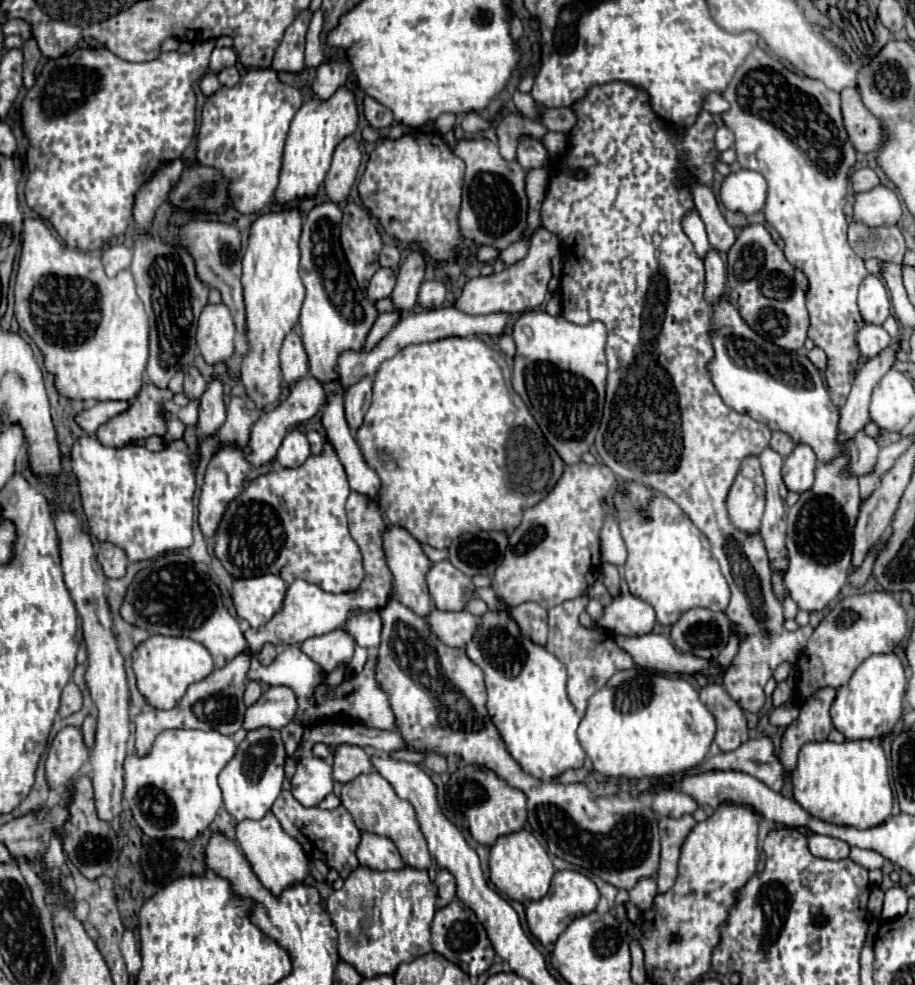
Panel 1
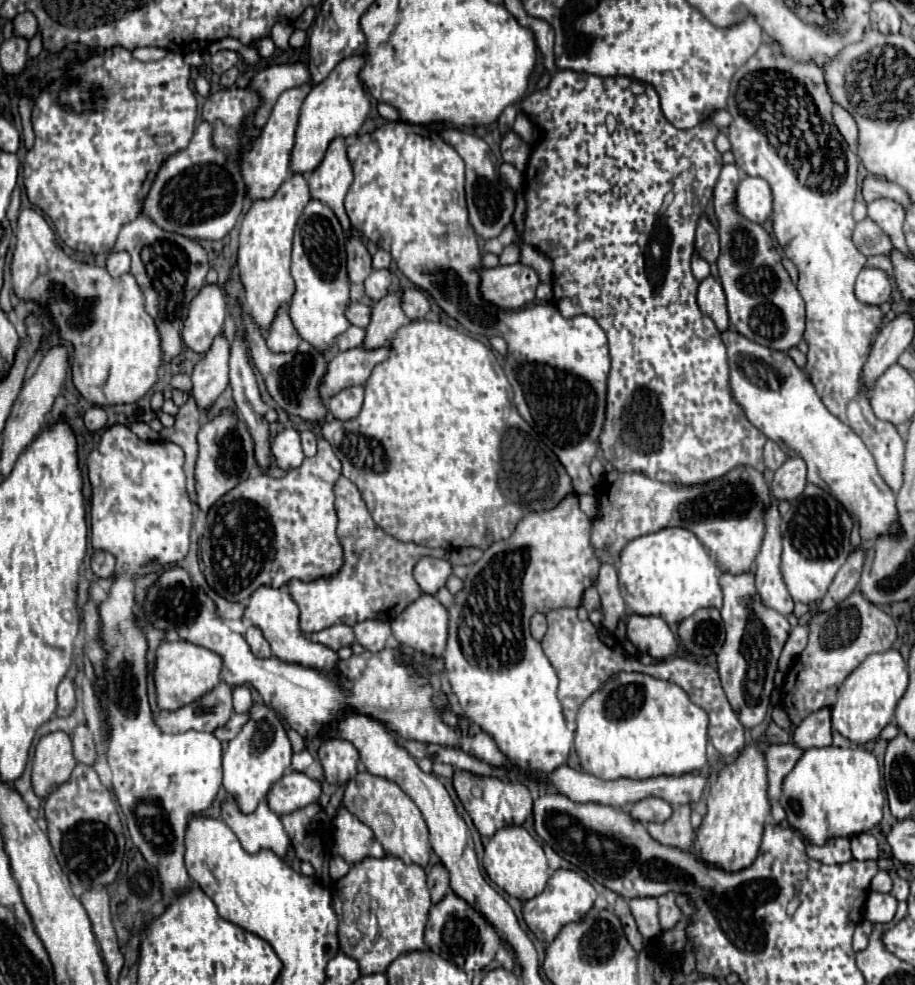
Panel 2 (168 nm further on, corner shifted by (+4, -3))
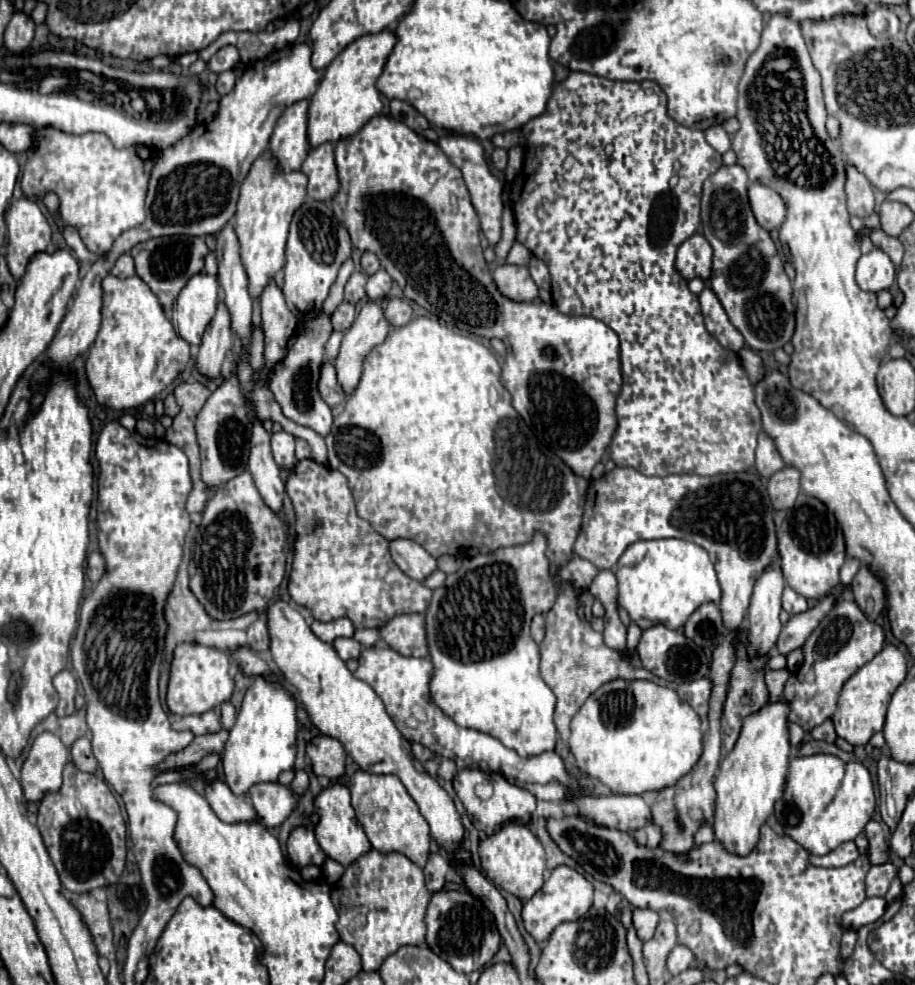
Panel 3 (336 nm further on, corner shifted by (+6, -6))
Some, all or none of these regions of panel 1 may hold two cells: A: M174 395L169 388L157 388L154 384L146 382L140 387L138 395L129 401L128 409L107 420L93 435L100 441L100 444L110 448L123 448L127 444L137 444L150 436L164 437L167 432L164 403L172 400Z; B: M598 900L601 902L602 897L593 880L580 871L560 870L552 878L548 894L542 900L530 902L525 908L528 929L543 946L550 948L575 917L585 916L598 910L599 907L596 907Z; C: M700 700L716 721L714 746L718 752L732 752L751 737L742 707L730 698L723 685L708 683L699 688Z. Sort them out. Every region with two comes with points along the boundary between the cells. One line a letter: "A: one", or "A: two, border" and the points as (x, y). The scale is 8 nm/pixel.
A: one
B: one
C: one

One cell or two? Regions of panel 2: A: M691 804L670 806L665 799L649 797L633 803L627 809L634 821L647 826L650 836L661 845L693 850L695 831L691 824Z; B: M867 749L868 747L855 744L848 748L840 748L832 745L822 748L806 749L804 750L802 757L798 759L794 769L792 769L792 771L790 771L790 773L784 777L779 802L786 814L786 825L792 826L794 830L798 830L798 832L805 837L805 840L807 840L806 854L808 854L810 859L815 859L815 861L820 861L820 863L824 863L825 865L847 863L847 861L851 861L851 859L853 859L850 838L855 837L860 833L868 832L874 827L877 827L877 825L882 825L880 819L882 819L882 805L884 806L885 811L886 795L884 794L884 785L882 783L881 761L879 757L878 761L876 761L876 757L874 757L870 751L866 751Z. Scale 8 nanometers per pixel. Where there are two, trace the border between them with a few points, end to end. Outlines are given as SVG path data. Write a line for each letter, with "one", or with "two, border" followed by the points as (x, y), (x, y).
A: two, border (673, 806), (672, 813), (663, 822), (650, 821), (645, 824)
B: two, border (849, 838), (838, 836), (830, 838), (820, 845), (807, 842)

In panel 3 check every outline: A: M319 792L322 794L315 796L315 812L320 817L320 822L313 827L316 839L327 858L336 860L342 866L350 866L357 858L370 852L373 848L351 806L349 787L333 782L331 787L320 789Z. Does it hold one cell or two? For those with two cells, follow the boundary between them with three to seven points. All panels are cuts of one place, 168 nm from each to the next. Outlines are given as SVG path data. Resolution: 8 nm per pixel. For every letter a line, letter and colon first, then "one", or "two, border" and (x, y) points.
A: one

